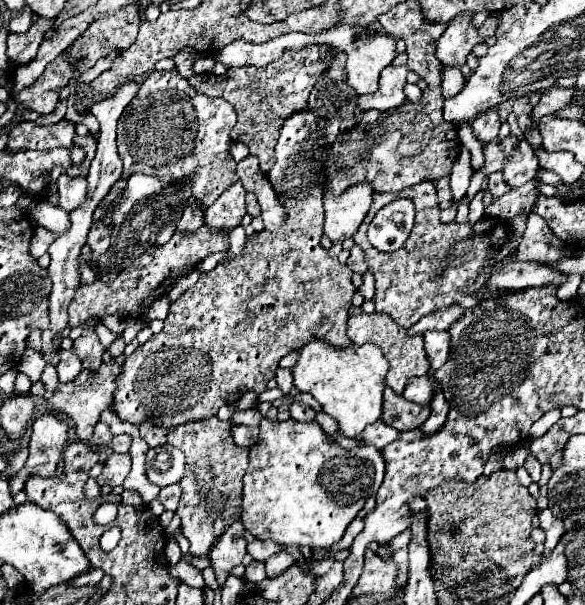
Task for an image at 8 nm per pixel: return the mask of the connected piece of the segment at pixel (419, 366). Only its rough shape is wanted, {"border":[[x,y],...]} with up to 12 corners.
{"border":[[386,313],[348,319],[356,345],[374,343],[390,363],[386,385],[400,395],[430,371],[422,335]]}

